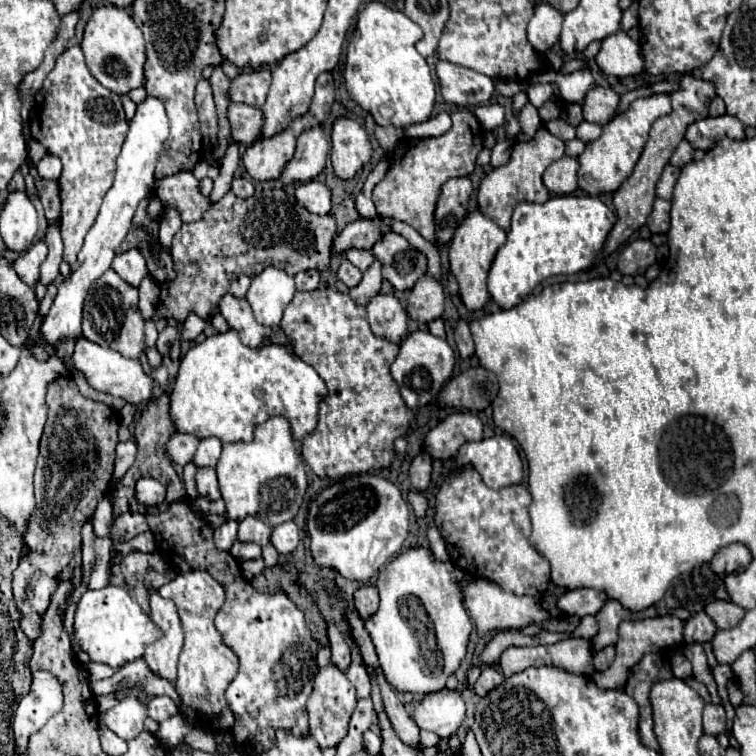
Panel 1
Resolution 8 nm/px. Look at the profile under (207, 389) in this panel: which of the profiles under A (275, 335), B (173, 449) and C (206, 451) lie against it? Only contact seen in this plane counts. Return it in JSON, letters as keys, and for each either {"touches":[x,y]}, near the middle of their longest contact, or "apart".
{"A":{"touches":[256,346]},"B":{"touches":[189,433]},"C":{"touches":[213,436]}}

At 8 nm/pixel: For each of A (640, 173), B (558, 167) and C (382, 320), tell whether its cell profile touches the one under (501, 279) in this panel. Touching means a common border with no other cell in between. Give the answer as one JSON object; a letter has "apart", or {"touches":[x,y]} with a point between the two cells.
{"A":{"touches":[607,234]},"B":{"touches":[564,194]},"C":"apart"}

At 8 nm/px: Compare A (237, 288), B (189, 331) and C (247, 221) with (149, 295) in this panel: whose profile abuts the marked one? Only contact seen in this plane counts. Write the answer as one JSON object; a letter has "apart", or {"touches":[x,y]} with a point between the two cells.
{"A":"apart","B":"apart","C":{"touches":[157,302]}}

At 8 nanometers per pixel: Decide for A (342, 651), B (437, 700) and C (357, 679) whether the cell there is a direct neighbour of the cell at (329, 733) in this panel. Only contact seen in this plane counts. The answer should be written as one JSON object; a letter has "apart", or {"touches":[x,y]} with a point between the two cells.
{"A":{"touches":[338,668]},"B":"apart","C":{"touches":[352,685]}}

